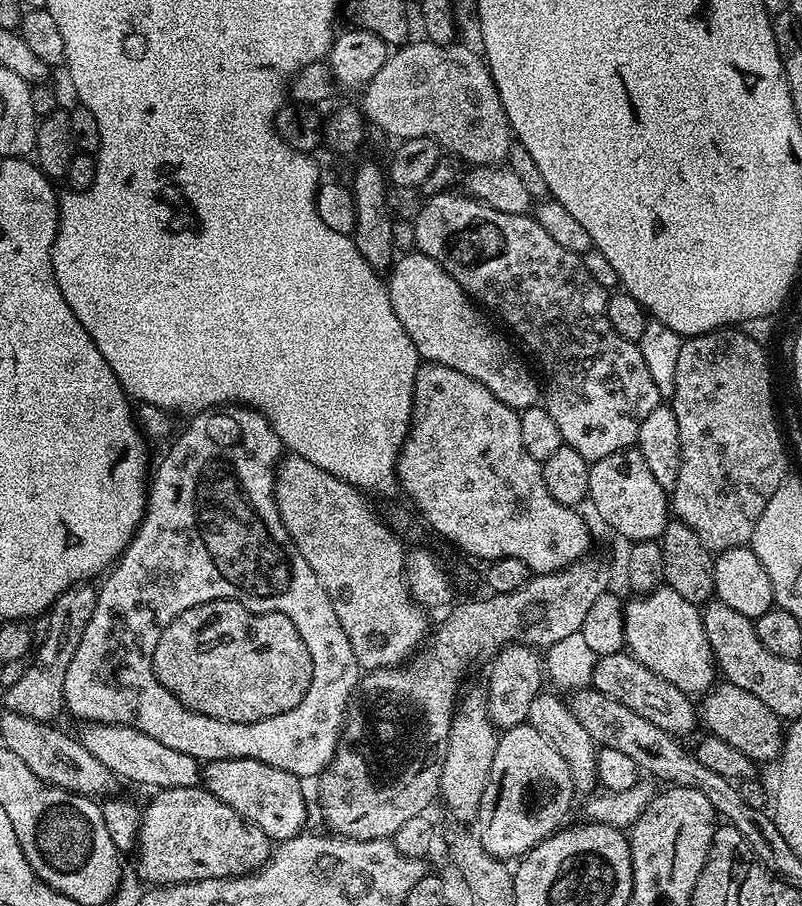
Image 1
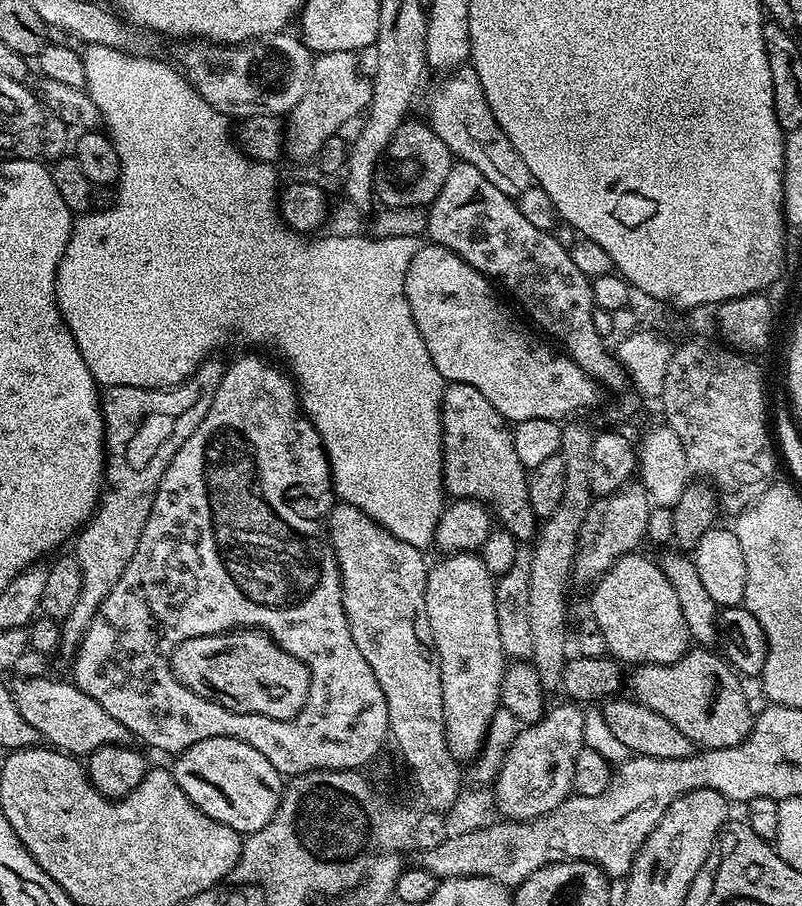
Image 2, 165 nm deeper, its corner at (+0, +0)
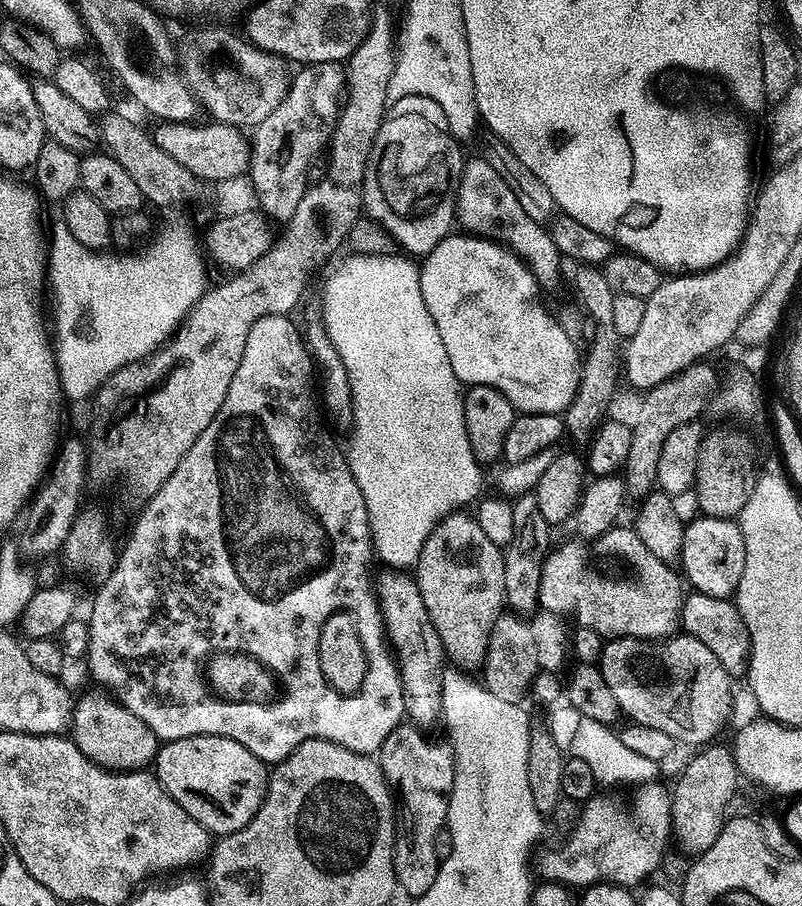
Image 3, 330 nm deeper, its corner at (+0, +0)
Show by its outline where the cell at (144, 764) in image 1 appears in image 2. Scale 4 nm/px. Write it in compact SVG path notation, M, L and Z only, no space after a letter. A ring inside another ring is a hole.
M46 676L38 679L17 677L10 691L19 713L49 745L69 755L84 758L104 745L125 745L131 739L132 735L126 726L110 717L98 702L76 687L75 683L48 679Z

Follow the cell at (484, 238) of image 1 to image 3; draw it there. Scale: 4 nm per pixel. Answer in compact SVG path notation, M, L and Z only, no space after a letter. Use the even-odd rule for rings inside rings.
M486 158L469 159L464 165L456 191L456 220L467 233L511 248L536 275L537 281L554 280L559 276L562 257L554 246L551 231L545 225L534 222L534 218L529 218L518 203L518 198L514 198L514 190L510 190L506 178L498 174L498 170L494 170Z

